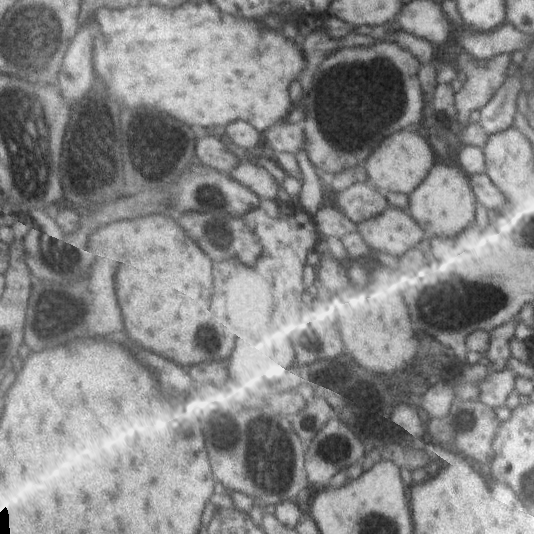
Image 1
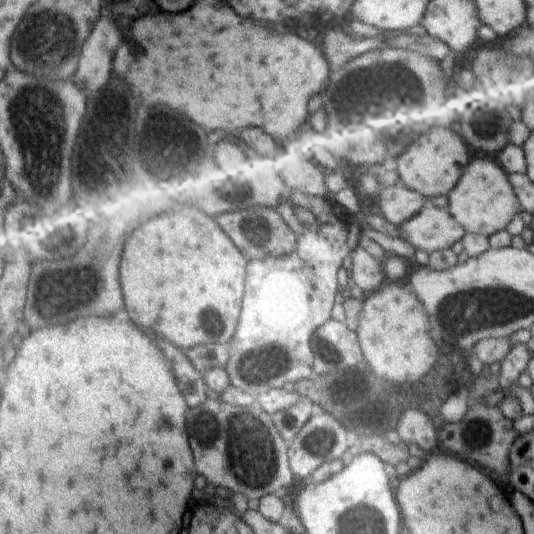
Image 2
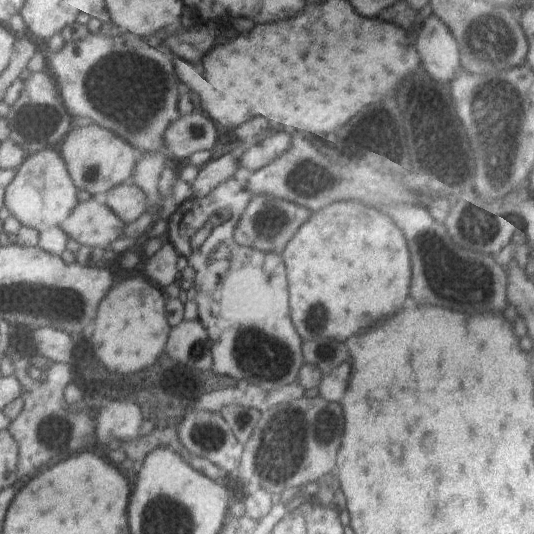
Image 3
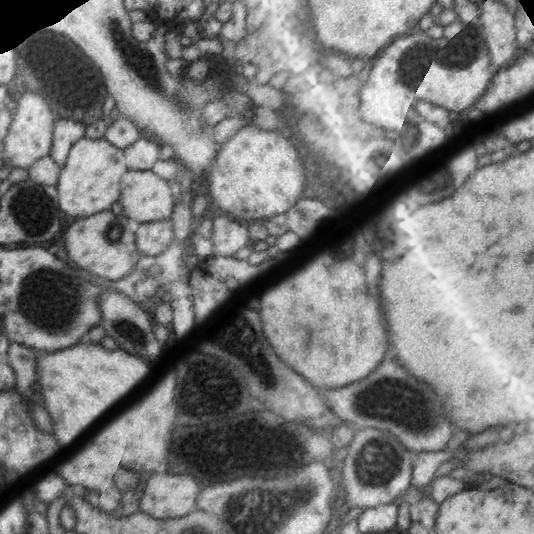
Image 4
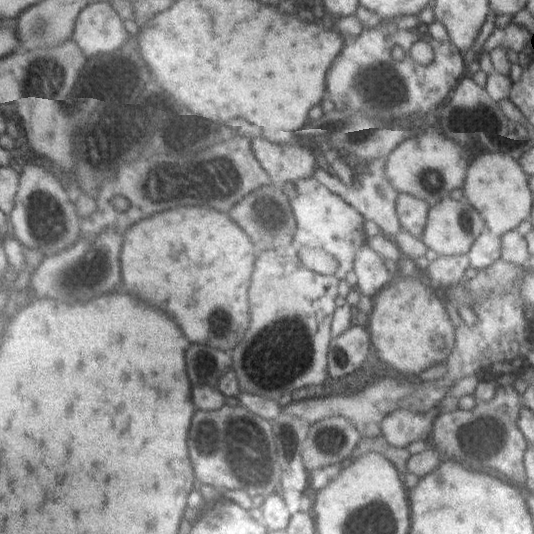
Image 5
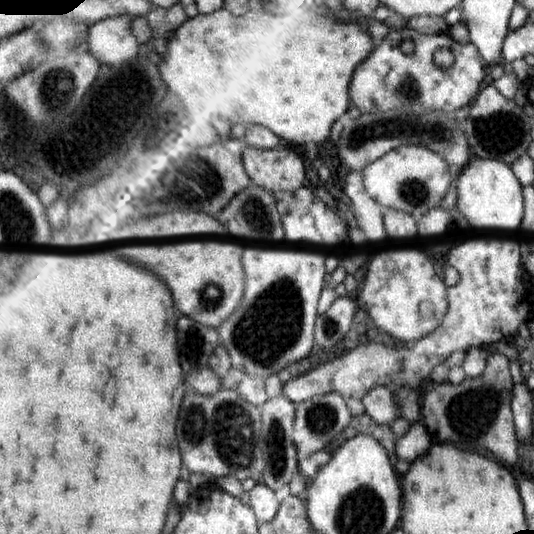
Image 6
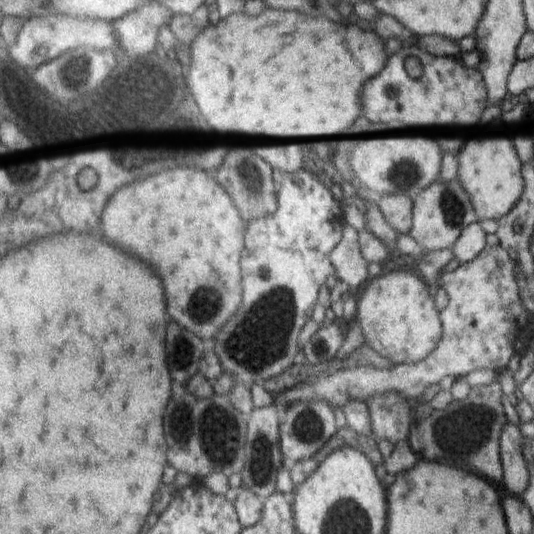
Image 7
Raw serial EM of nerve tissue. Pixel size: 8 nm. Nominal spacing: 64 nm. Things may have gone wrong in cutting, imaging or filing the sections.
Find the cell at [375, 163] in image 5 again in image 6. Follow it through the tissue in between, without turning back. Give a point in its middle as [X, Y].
[370, 219]

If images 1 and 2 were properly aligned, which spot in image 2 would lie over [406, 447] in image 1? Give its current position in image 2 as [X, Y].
[390, 441]

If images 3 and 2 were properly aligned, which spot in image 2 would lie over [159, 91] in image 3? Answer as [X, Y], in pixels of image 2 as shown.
[349, 102]

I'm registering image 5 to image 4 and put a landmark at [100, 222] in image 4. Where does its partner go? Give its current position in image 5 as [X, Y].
[456, 178]

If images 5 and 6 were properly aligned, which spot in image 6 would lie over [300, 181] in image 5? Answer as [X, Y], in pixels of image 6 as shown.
[288, 190]

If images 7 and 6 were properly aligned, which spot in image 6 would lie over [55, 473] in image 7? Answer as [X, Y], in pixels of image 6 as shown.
[70, 472]

